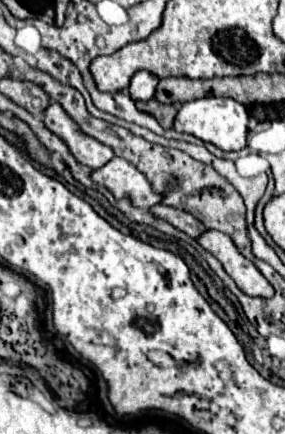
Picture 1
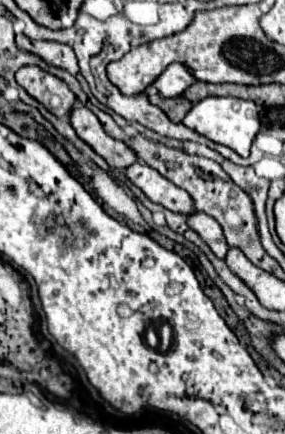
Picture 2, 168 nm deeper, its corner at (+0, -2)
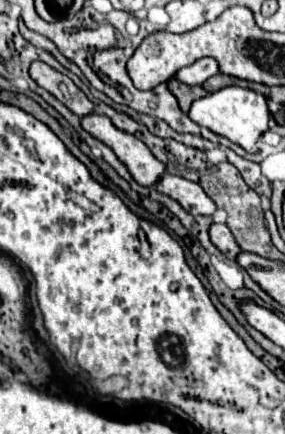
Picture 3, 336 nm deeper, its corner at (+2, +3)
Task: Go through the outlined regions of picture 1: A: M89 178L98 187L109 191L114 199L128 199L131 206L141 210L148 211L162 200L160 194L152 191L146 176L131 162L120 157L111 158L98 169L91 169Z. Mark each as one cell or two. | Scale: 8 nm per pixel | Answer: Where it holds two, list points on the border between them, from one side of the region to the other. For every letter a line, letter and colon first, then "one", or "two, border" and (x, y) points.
A: one

